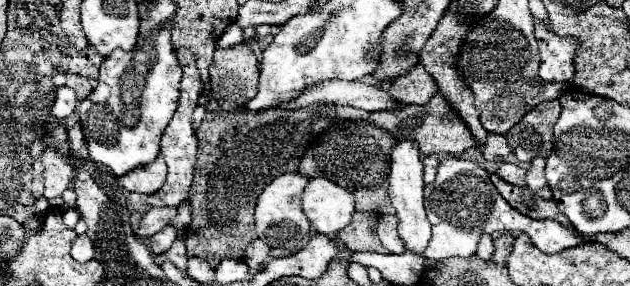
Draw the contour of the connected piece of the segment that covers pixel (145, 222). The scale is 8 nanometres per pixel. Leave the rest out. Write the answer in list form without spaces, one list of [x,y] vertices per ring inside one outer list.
[[[161,207],[161,209],[149,209],[143,219],[139,221],[139,229],[135,231],[137,237],[151,237],[157,231],[161,231],[165,225],[169,225],[169,221],[175,217],[177,209],[171,207]]]

